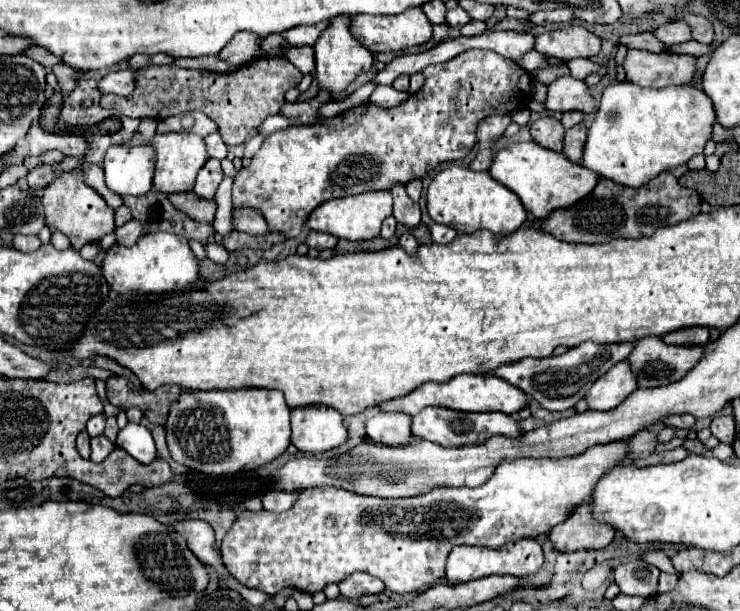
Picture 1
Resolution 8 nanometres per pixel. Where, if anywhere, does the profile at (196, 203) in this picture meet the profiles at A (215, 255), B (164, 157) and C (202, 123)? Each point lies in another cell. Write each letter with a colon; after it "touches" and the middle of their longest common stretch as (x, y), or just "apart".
A: apart
B: touches (180, 191)
C: apart

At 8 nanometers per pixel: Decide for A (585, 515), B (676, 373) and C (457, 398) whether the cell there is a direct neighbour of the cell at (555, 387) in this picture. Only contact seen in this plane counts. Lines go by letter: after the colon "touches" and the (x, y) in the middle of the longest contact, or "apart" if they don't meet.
A: apart
B: touches (632, 350)
C: touches (512, 384)

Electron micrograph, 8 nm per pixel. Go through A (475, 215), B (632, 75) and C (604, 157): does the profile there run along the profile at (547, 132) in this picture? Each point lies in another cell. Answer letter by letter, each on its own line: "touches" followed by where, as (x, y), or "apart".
A: apart
B: apart
C: apart

